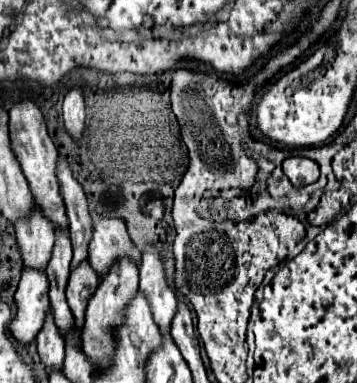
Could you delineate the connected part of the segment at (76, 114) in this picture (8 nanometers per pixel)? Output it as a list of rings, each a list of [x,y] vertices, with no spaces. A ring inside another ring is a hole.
[[[72,88],[64,98],[64,126],[66,132],[80,140],[84,134],[84,98],[78,88]]]

